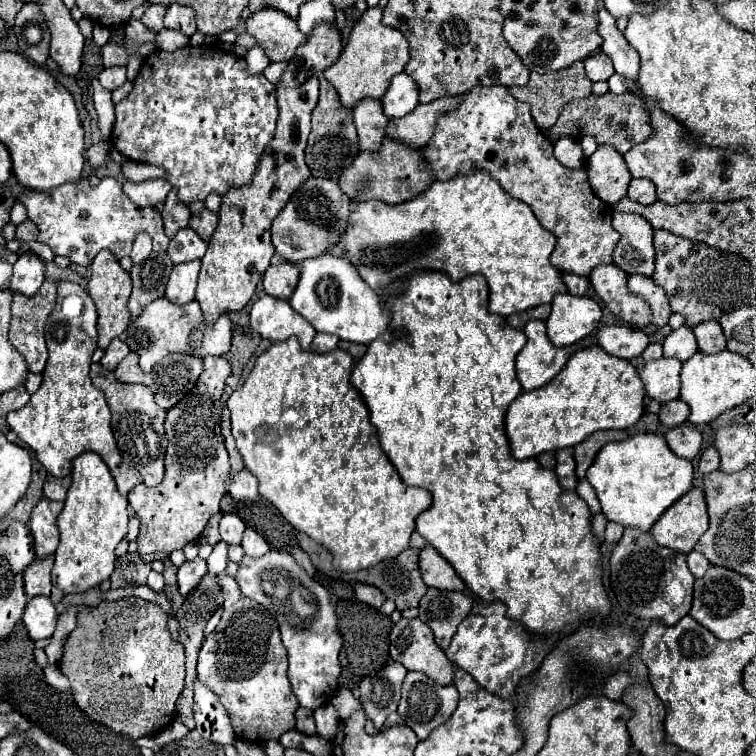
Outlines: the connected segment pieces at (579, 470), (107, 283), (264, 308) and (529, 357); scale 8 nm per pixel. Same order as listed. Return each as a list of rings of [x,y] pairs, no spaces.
[[[600,430],[596,434],[592,434],[590,438],[586,438],[584,442],[574,446],[574,458],[576,458],[576,476],[582,480],[586,476],[588,466],[594,462],[596,454],[600,452],[600,448],[608,442],[616,442],[616,440],[626,440],[628,432],[626,430]]]
[[[100,250],[100,254],[96,254],[96,258],[90,264],[90,280],[88,280],[88,294],[96,304],[98,310],[98,348],[106,350],[112,338],[118,338],[130,320],[126,302],[132,290],[132,282],[130,282],[130,274],[124,272],[118,264],[118,260],[114,258],[114,254],[110,250]]]
[[[262,296],[254,302],[250,310],[250,326],[262,338],[268,338],[272,342],[298,336],[302,350],[310,350],[310,344],[316,336],[314,326],[308,326],[308,322],[304,322],[304,316],[296,314],[288,300],[272,296]]]
[[[530,320],[524,326],[528,342],[518,354],[516,370],[524,390],[536,390],[546,386],[576,352],[576,344],[570,348],[556,348],[548,342],[546,324],[542,320]]]

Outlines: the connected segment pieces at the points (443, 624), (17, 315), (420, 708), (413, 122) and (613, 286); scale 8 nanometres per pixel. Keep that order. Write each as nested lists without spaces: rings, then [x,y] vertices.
[[[428,588],[426,596],[420,600],[418,618],[426,622],[436,638],[436,644],[446,650],[460,622],[470,614],[474,598],[466,592],[446,592]]]
[[[44,282],[36,294],[36,298],[30,298],[30,296],[24,296],[20,292],[12,292],[12,320],[10,320],[10,342],[12,346],[24,356],[26,364],[28,364],[28,370],[30,372],[36,372],[40,374],[46,366],[46,358],[48,358],[48,348],[46,348],[46,342],[44,342],[44,326],[46,326],[46,320],[52,312],[52,308],[56,306],[56,288],[58,288],[58,282]]]
[[[408,672],[406,674],[404,684],[402,684],[402,700],[398,704],[398,714],[416,732],[416,736],[420,740],[428,738],[428,734],[434,728],[444,724],[452,716],[456,706],[458,706],[458,690],[452,684],[450,686],[438,686],[426,674],[420,674],[420,672]]]
[[[448,96],[448,98],[432,100],[428,104],[418,104],[416,110],[412,110],[402,118],[390,118],[386,126],[386,136],[406,146],[422,148],[432,138],[436,118],[440,118],[440,114],[448,110],[448,106],[452,106],[454,100],[458,98]]]
[[[600,264],[588,276],[604,306],[636,328],[651,326],[651,310],[646,301],[634,296],[628,286],[628,274],[616,264]]]

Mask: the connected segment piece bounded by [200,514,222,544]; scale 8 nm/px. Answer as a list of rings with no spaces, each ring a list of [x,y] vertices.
[[[214,514],[206,526],[206,530],[202,532],[202,542],[208,542],[208,544],[218,544],[220,542],[220,536],[218,536],[218,520],[220,520],[222,514]]]

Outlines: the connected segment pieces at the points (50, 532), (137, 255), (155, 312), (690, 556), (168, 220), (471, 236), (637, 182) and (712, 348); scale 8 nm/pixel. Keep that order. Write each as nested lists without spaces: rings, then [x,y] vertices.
[[[42,498],[32,514],[30,514],[30,532],[34,538],[34,552],[36,558],[44,558],[48,554],[54,554],[58,548],[60,532],[56,526],[56,518],[62,512],[64,502],[54,502],[48,498]]]
[[[138,234],[136,240],[134,240],[132,254],[130,254],[132,264],[138,264],[138,262],[142,262],[144,258],[148,258],[150,252],[152,252],[152,240],[148,238],[148,234]]]
[[[160,298],[150,302],[144,308],[144,314],[140,314],[140,318],[126,330],[126,344],[130,346],[130,350],[136,350],[140,354],[140,366],[144,372],[148,372],[170,352],[182,352],[200,358],[224,356],[226,352],[230,352],[230,334],[232,324],[228,314],[220,314],[214,324],[208,324],[204,322],[200,304],[196,300],[178,306],[168,298]]]
[[[692,550],[692,552],[686,554],[686,562],[688,562],[688,570],[690,570],[696,578],[700,578],[700,576],[708,570],[708,566],[710,566],[710,562],[704,558],[704,554],[700,554],[700,552],[696,552],[696,550]]]
[[[176,188],[170,190],[170,194],[166,196],[166,202],[162,206],[162,218],[164,218],[164,230],[168,238],[174,238],[174,234],[188,226],[188,218],[190,218],[190,208],[178,200]]]
[[[476,170],[474,174],[460,174],[446,182],[436,180],[422,194],[400,204],[386,204],[380,200],[356,202],[346,232],[340,236],[340,242],[330,248],[330,254],[352,262],[362,280],[380,296],[386,296],[392,284],[408,278],[408,272],[412,270],[446,272],[452,280],[462,280],[470,274],[484,274],[490,288],[490,312],[510,316],[538,304],[548,304],[556,292],[566,292],[560,272],[550,264],[554,244],[556,238],[540,226],[528,204],[508,196],[488,172]]]
[[[632,178],[632,182],[628,184],[628,194],[626,194],[630,200],[638,202],[638,204],[652,204],[656,202],[656,190],[654,190],[654,184],[646,178]]]
[[[708,320],[708,322],[700,322],[694,328],[696,340],[698,340],[698,350],[706,352],[706,354],[716,354],[722,352],[726,348],[726,338],[722,334],[722,328],[716,320]]]

